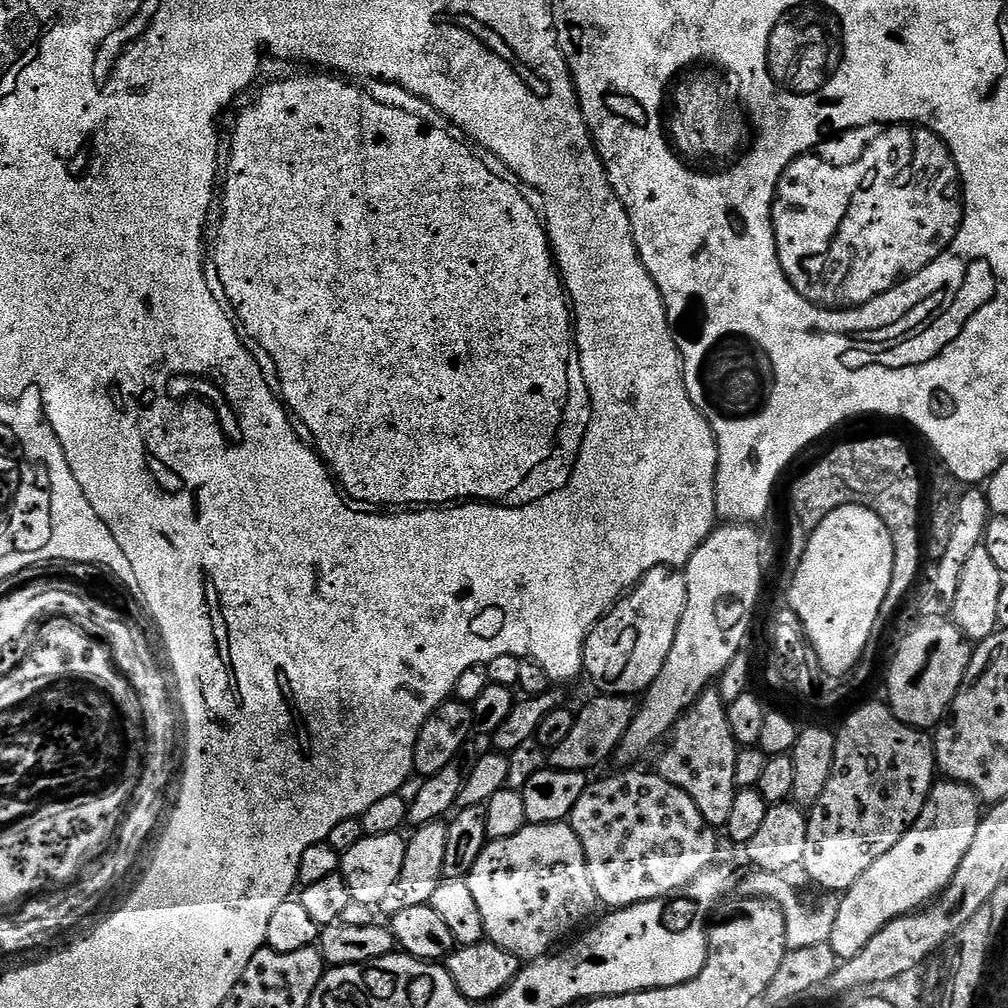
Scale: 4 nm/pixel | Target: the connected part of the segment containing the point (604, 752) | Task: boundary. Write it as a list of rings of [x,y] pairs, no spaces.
[[[596,694],[594,696],[584,709],[579,709],[574,722],[574,730],[570,730],[569,736],[557,748],[553,748],[547,753],[547,763],[557,772],[588,774],[591,773],[591,768],[606,763],[619,749],[630,722],[636,716],[637,701],[627,695]]]

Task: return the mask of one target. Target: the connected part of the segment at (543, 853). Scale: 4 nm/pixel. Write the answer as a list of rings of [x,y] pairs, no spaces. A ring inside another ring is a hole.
[[[568,822],[529,824],[510,838],[485,844],[482,854],[478,854],[478,862],[474,862],[466,879],[470,891],[478,901],[478,911],[482,913],[485,937],[520,962],[544,959],[557,946],[563,945],[579,924],[587,925],[593,919],[592,911],[598,908],[594,882],[590,882],[590,870],[586,866],[582,842],[578,842],[578,834],[574,834],[571,823]]]

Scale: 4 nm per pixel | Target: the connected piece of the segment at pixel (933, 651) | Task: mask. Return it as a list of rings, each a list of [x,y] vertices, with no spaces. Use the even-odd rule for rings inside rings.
[[[940,614],[931,618],[933,620],[922,621],[901,642],[900,649],[893,654],[892,665],[888,668],[888,697],[886,697],[888,707],[903,724],[921,730],[935,729],[947,717],[972,657],[970,641],[962,635],[956,623]]]

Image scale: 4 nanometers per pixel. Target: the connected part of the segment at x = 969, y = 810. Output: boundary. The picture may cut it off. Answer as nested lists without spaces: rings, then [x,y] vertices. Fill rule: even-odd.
[[[940,782],[933,787],[931,794],[928,795],[926,806],[922,814],[906,830],[906,834],[854,886],[850,886],[847,892],[839,897],[836,917],[834,918],[834,930],[830,934],[828,943],[831,944],[837,961],[843,962],[854,958],[882,926],[894,922],[894,918],[908,916],[911,912],[924,907],[925,904],[932,903],[941,892],[947,888],[949,882],[954,878],[962,858],[966,858],[966,850],[970,850],[970,842],[974,842],[974,834],[978,834],[980,817],[982,815],[982,804],[975,792],[964,784],[955,782]]]

